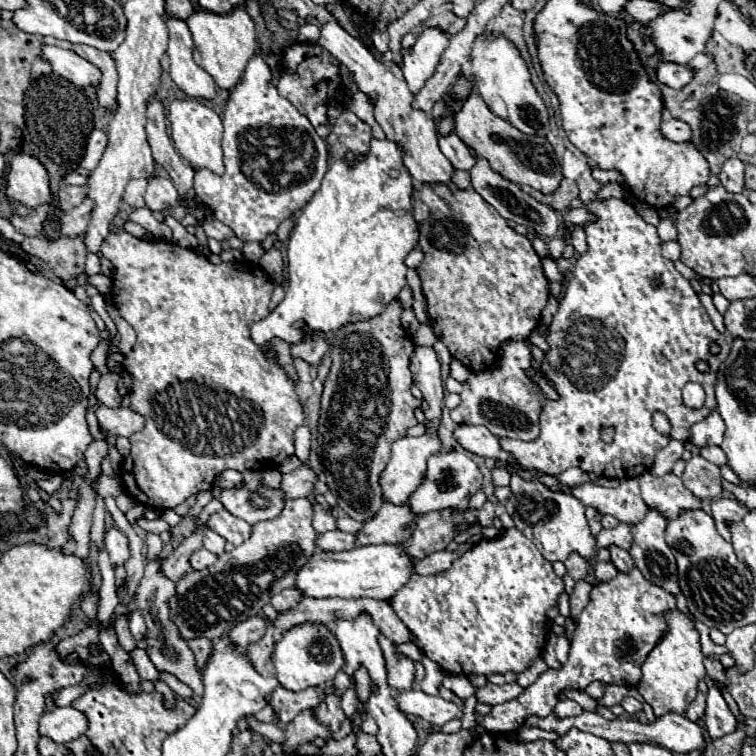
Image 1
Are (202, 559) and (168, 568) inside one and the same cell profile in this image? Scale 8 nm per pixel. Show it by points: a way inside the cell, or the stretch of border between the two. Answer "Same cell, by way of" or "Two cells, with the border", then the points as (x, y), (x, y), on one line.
Two cells, with the border (192, 569), (190, 563), (191, 556), (197, 550), (200, 550), (204, 547)

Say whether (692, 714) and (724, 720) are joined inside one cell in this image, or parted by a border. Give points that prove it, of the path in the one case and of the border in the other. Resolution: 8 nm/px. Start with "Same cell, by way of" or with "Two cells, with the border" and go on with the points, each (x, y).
Two cells, with the border (702, 720), (705, 715), (706, 699), (708, 696), (708, 686), (705, 680)

